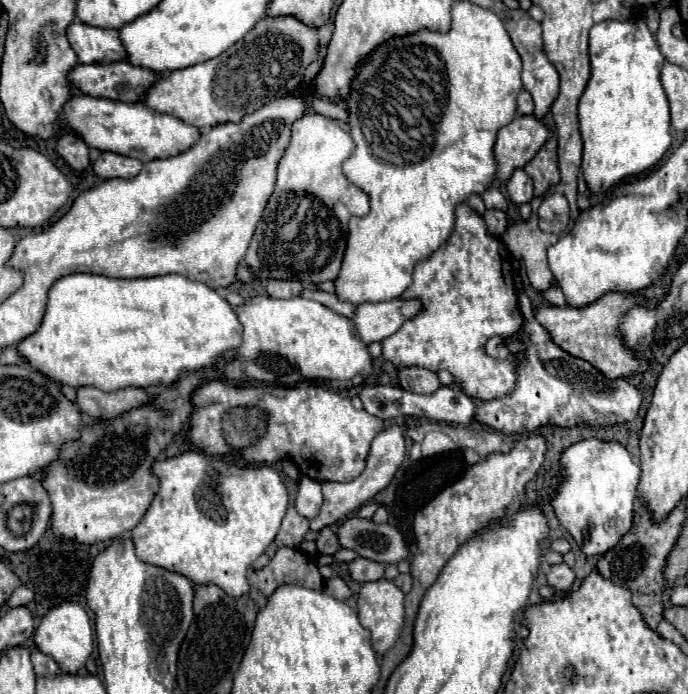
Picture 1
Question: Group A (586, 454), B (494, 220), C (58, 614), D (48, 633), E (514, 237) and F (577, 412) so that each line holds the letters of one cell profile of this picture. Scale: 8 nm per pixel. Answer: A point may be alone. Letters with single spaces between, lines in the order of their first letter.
A
B
C D
E
F

